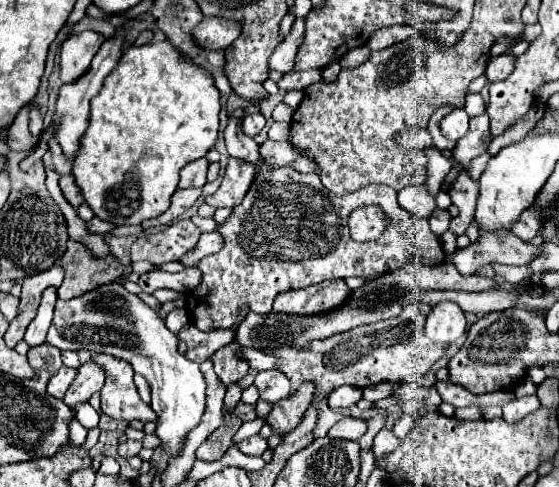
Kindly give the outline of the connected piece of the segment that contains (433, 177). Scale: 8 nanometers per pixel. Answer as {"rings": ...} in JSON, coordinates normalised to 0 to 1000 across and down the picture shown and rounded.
{"rings":[[[780,302],[762,306],[762,322],[766,322],[766,368],[762,368],[762,384],[769,388],[769,396],[780,400],[787,392],[787,380],[791,380],[794,363],[805,355],[809,335],[805,335],[805,326],[791,322],[787,306],[780,306]]]}

